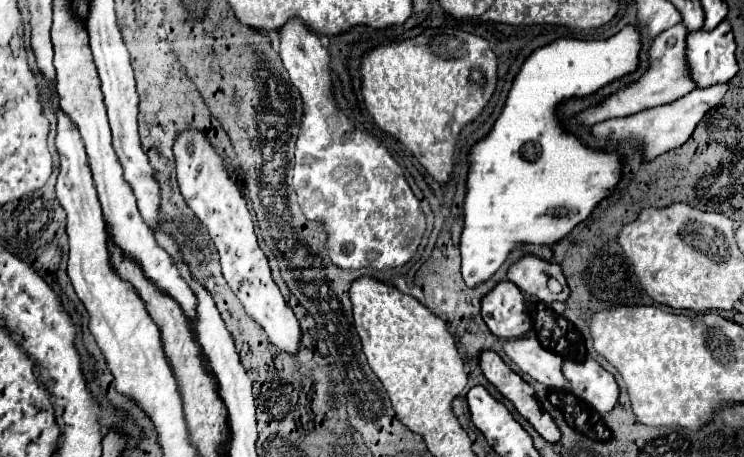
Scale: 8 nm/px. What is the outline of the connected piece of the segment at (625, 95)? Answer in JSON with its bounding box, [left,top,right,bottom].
[576,23,694,127]

